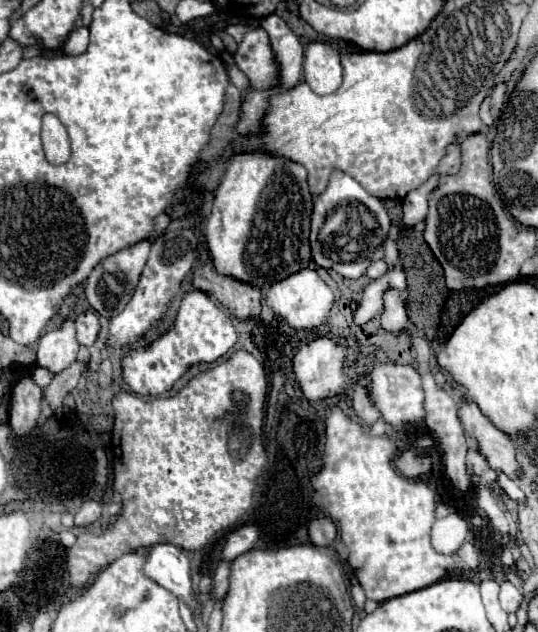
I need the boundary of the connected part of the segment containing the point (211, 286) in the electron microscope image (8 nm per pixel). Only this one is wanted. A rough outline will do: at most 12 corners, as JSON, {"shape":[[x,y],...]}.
{"shape":[[207,255],[193,283],[235,319],[261,313],[261,291],[221,277]]}

